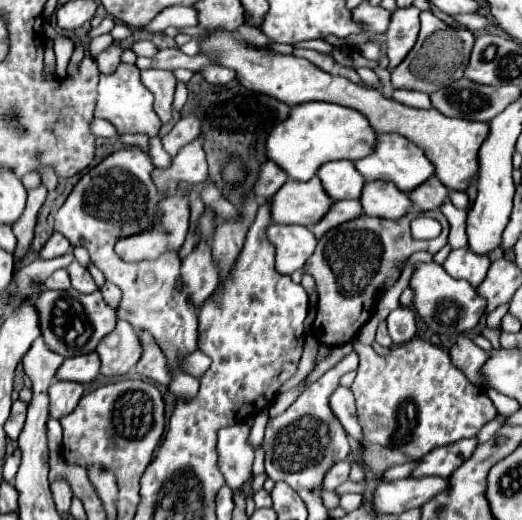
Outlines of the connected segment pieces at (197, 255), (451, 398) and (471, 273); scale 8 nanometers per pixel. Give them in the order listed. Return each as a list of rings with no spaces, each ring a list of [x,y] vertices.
[[[201,242],[195,250],[183,260],[181,282],[189,294],[193,294],[193,306],[199,306],[217,286],[219,264],[213,258],[211,242]]]
[[[417,338],[393,346],[389,356],[379,356],[373,346],[353,342],[353,350],[359,354],[359,368],[351,390],[357,402],[357,416],[363,428],[363,440],[367,444],[379,444],[385,448],[401,450],[407,460],[421,460],[437,446],[477,436],[477,432],[497,414],[489,396],[479,386],[467,380],[467,376],[451,362],[451,356],[447,352],[425,340],[415,340]]]
[[[467,246],[459,250],[451,250],[451,254],[443,264],[445,272],[449,272],[453,278],[463,278],[473,286],[479,286],[485,280],[489,266],[491,266],[491,260],[487,256],[475,254]]]

